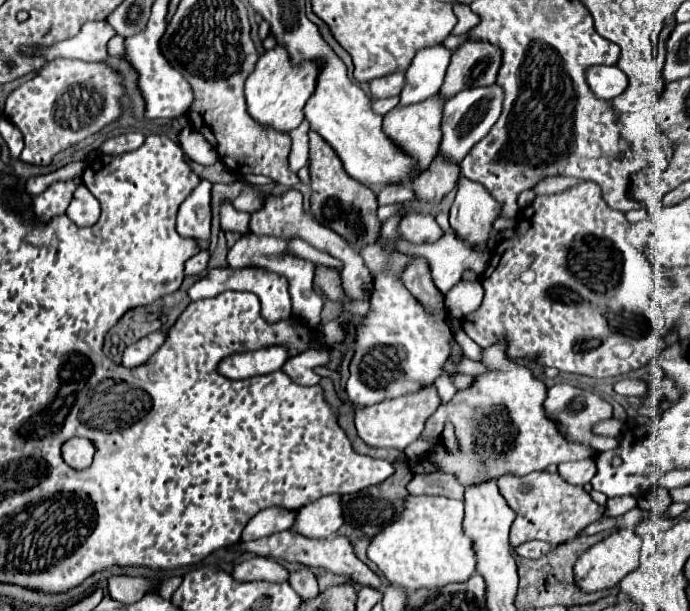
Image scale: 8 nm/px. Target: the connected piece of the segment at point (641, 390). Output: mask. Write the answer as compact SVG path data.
M625 378L625 380L619 380L613 386L613 390L617 394L621 394L621 396L645 396L647 390L649 390L649 386L643 380L629 380L629 378Z

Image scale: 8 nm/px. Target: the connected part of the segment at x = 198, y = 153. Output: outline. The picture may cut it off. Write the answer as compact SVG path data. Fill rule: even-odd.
M191 128L181 130L179 142L181 142L185 154L203 166L213 166L219 160L217 152L213 152L213 146L199 132L193 132Z

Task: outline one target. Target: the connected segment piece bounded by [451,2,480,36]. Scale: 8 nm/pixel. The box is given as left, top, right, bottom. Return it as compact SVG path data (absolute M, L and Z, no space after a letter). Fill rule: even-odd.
M454 2L453 11L457 17L457 26L453 28L451 34L461 36L467 32L467 28L473 28L480 22L479 16L473 13L469 5Z

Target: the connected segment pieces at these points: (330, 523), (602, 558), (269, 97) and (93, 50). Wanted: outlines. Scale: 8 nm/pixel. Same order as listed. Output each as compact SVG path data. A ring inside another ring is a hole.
M325 496L297 510L295 522L289 530L307 538L331 538L337 534L341 524L343 524L341 498Z
M635 528L633 530L617 530L611 536L603 538L601 542L597 542L595 546L591 546L585 554L579 556L579 560L575 562L575 584L579 590L583 592L601 592L601 590L609 590L613 586L617 586L627 574L631 574L633 570L637 570L639 560L643 557L643 548L647 548L647 556L653 552L657 538L661 532L647 532L647 534L637 534Z
M281 46L267 50L257 60L255 70L245 80L245 104L247 104L249 116L261 126L289 134L293 128L297 128L303 122L303 106L313 92L317 68L319 64L315 62L291 64L285 48Z
M99 20L99 22L85 24L85 28L81 28L77 36L61 40L59 44L23 46L19 48L19 52L23 56L37 54L47 62L55 58L79 58L85 62L101 62L107 58L107 42L113 34L115 34L113 28L105 20Z

